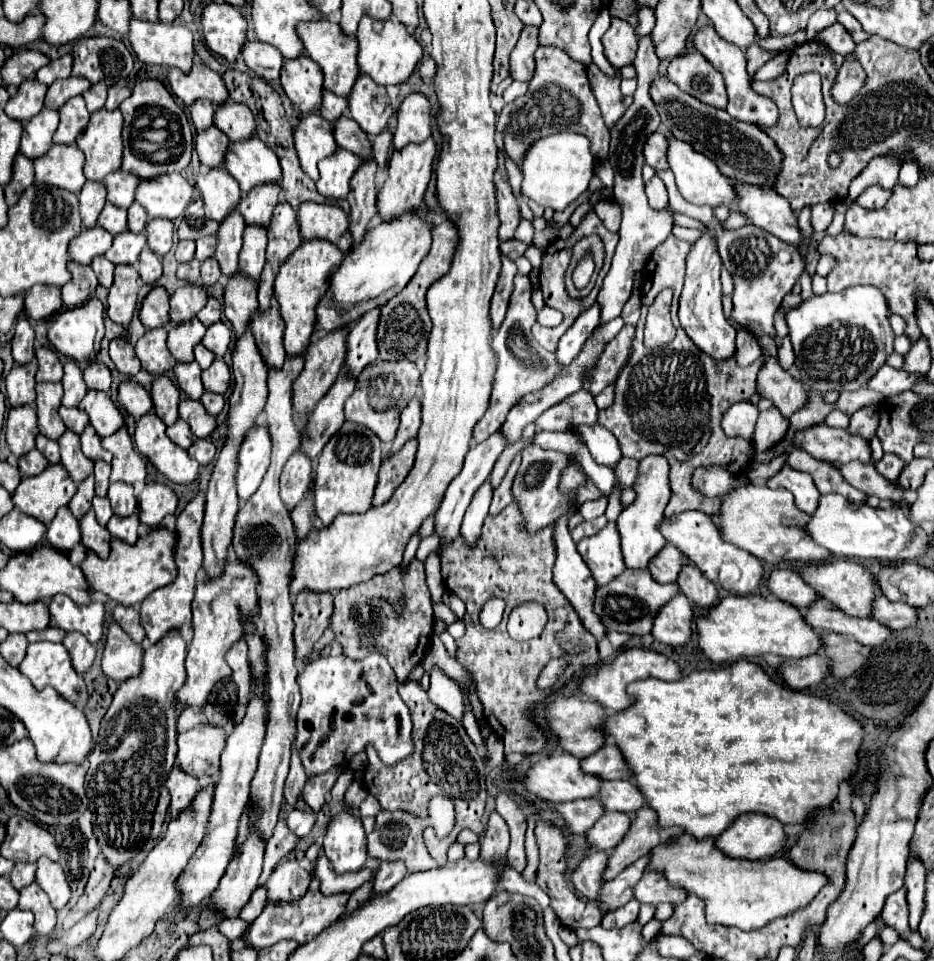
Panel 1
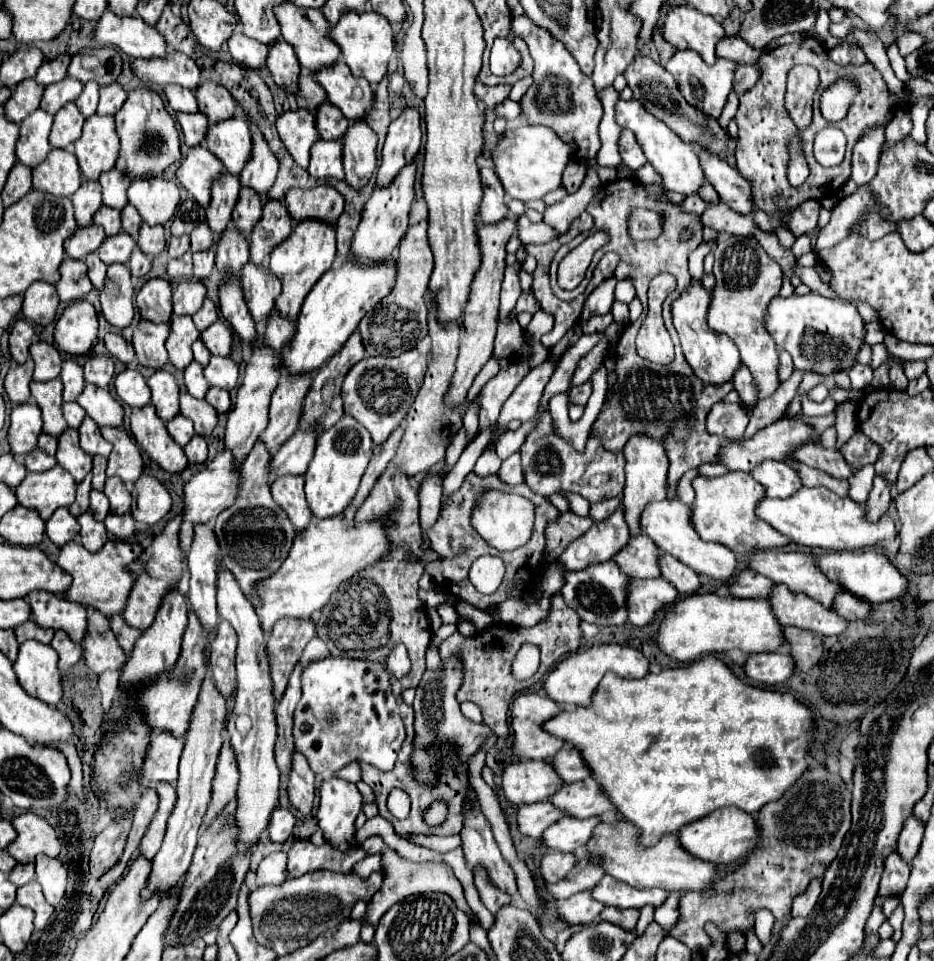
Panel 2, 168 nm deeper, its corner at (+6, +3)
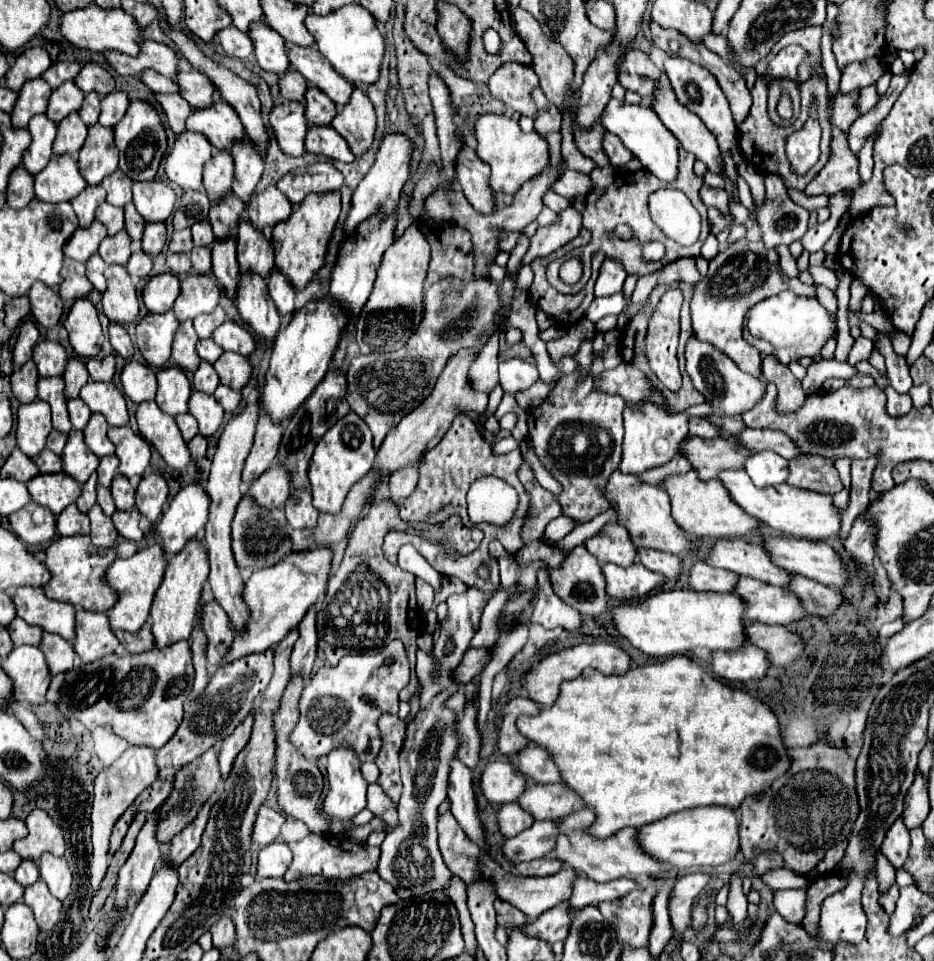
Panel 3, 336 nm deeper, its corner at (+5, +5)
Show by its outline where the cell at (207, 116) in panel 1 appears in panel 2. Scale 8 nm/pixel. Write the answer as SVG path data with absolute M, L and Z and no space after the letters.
M168 85L164 87L164 95L168 99L168 105L174 111L184 111L184 113L196 113L198 111L198 103L192 91L180 87L180 85Z

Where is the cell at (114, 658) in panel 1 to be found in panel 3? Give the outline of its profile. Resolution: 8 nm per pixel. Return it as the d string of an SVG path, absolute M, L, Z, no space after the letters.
M75 607L75 615L77 615L77 637L73 647L77 655L83 659L83 663L93 663L103 659L105 655L115 653L119 639L111 631L105 613L93 613Z

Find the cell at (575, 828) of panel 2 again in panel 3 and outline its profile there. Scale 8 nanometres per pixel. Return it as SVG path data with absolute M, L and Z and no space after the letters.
M553 819L535 821L533 827L525 829L521 835L507 839L507 843L503 845L503 853L513 863L547 857L547 855L553 855L553 851L555 851L557 835L559 835L557 821L553 821Z

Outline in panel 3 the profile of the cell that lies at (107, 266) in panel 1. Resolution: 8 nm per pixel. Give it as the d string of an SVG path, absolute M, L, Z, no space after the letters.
M95 253L89 261L87 261L87 277L93 283L95 289L105 291L105 277L103 277L103 269L105 269L105 261L101 259L99 253Z

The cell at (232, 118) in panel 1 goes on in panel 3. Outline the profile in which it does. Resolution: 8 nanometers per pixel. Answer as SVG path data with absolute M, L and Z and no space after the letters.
M191 69L189 73L181 71L181 75L177 75L177 83L181 85L181 97L185 97L191 107L207 109L213 105L217 87L201 71L197 69Z

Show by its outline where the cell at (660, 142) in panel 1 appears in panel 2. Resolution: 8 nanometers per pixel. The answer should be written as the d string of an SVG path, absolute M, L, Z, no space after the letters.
M622 129L620 133L620 141L618 141L618 149L620 149L620 157L622 157L622 165L630 167L632 171L640 169L646 163L646 157L640 149L640 145L636 143L634 135L628 129Z

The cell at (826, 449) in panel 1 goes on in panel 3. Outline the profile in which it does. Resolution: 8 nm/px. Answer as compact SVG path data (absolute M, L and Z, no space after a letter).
M687 437L679 449L685 455L699 477L703 481L717 479L721 471L739 471L745 467L745 461L753 455L745 445L741 445L735 437L723 439L701 439L701 437Z

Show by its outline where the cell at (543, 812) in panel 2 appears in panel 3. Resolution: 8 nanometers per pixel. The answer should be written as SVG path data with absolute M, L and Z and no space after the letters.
M519 803L501 805L501 809L499 809L499 813L497 813L497 819L499 819L501 833L503 833L505 837L519 835L521 831L529 829L529 827L533 825L533 821L535 821Z

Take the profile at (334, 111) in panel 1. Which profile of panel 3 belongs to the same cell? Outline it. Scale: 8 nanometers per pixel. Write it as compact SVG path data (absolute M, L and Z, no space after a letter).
M289 69L287 75L283 75L279 79L279 87L281 87L281 95L289 101L299 101L305 103L305 91L307 91L307 81L301 73Z

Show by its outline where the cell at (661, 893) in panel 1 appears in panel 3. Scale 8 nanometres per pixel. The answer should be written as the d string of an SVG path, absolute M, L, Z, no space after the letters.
M577 877L573 883L573 895L569 897L569 903L577 909L583 909L587 905L597 905L601 901L621 899L635 889L641 889L641 885L635 881L629 881L629 879L597 883L587 877Z

